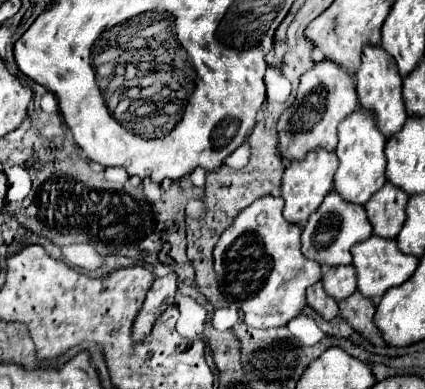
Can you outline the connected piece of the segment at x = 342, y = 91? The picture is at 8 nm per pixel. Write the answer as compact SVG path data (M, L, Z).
M322 60L314 64L314 68L300 78L294 104L288 106L276 122L278 154L292 162L292 160L304 160L306 154L312 150L320 150L320 148L334 150L338 142L336 136L338 124L356 108L358 108L358 96L352 76L346 70L340 70L330 60Z

